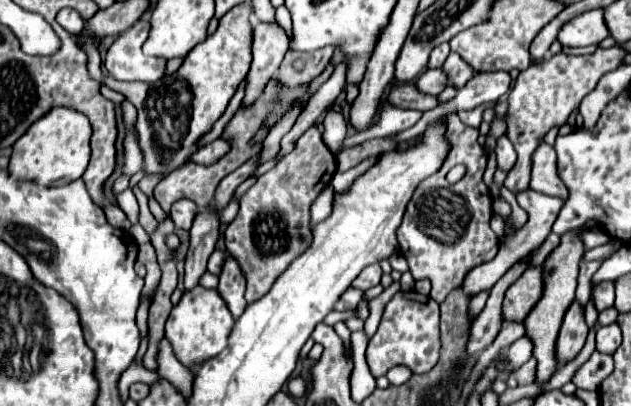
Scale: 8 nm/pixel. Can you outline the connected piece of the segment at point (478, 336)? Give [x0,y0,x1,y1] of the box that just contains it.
[465,260,525,356]

